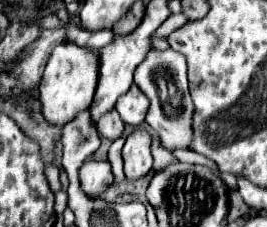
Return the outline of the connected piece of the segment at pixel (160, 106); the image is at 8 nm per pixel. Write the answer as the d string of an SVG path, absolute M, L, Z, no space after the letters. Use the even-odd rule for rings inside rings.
M171 49L149 51L145 61L135 69L135 83L151 101L145 121L159 133L161 145L167 151L189 149L189 143L193 141L193 101L187 87L185 57Z

